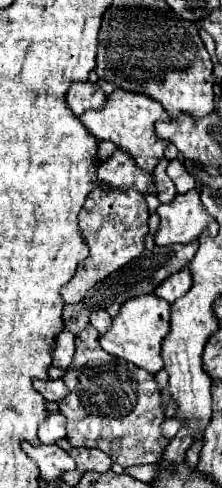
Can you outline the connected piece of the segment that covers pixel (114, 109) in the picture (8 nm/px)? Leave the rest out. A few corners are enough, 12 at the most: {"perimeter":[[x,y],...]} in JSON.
{"perimeter":[[112,91],[102,111],[80,115],[98,141],[112,141],[152,171],[166,141],[154,133],[168,111],[144,93]]}

